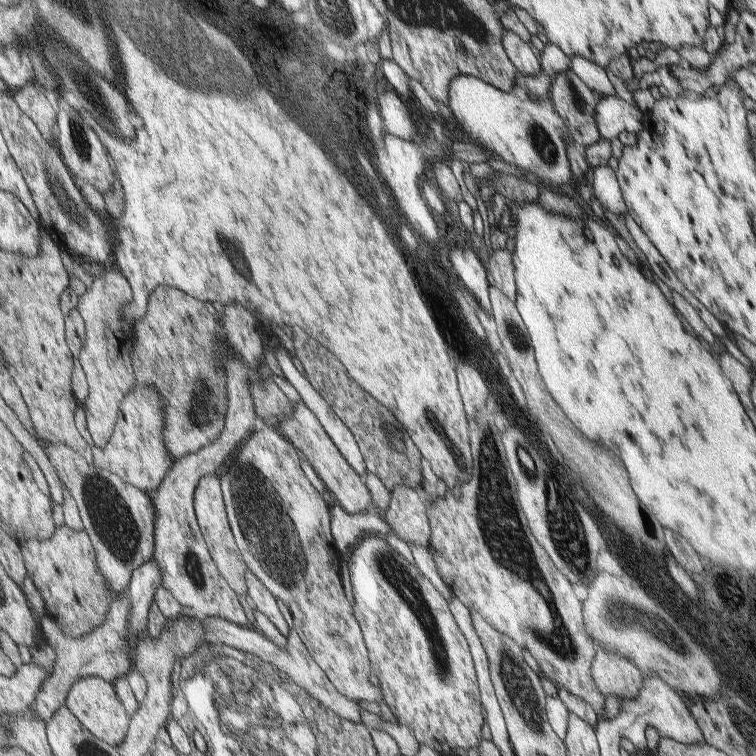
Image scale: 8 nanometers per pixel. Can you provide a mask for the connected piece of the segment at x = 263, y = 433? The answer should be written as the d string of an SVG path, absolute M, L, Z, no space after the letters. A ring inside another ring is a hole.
M258 419L254 434L250 434L250 440L239 446L219 474L232 534L250 572L266 586L268 592L288 602L286 606L294 618L294 632L298 632L296 636L302 639L312 658L324 670L338 692L357 703L381 702L380 688L370 682L372 660L368 660L369 650L366 650L367 646L364 646L362 632L360 632L361 626L358 626L357 617L352 614L352 606L346 600L344 590L342 590L342 580L338 574L340 560L336 556L334 538L330 534L330 505L304 474L297 450L286 438L280 436L280 432L274 428L274 425L275 421L264 423ZM310 552L316 554L318 558L322 558L322 554L328 558L334 556L332 560L334 568L316 568L324 578L316 576L318 580L312 580L312 586L310 586ZM320 590L330 592L332 596L320 598L320 604L318 604L316 602L318 598L310 598L310 596L314 596Z

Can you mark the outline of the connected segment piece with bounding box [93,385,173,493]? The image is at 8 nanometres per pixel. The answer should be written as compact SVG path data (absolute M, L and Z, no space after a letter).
M138 385L134 392L130 392L126 396L126 400L122 404L114 440L110 440L110 444L106 448L93 448L93 456L96 456L98 466L110 466L128 484L133 484L147 493L160 489L166 474L173 468L173 458L170 456L168 445L166 442L162 442L162 426L160 426L160 430L154 430L156 416L158 416L160 424L164 422L162 402L159 398L160 395L154 388Z

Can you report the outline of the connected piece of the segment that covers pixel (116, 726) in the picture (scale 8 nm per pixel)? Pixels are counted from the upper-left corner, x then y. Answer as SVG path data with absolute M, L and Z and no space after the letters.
M93 676L78 680L70 691L67 705L86 728L89 728L100 740L106 740L112 746L122 746L130 736L133 718L125 703L122 702L115 684L105 678Z

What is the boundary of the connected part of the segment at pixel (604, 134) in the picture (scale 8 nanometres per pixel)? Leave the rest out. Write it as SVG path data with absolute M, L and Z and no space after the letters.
M605 96L597 104L596 119L600 139L612 140L620 132L642 132L643 112L623 98Z

